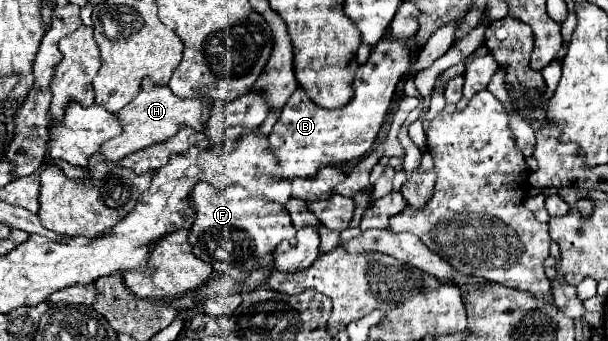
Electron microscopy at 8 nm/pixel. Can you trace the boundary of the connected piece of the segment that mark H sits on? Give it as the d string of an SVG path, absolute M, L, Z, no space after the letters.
M143 79L141 83L141 91L135 95L135 99L131 103L127 103L121 111L117 111L117 119L123 127L123 133L105 141L99 147L99 153L105 157L105 161L119 161L125 155L131 155L139 149L145 149L153 143L165 141L169 137L173 137L177 133L177 129L181 125L189 125L193 129L203 129L207 125L207 119L217 111L223 109L225 103L223 101L215 101L213 105L203 105L203 101L197 99L181 99L175 93L171 93L171 89L167 85L153 85L151 79Z

